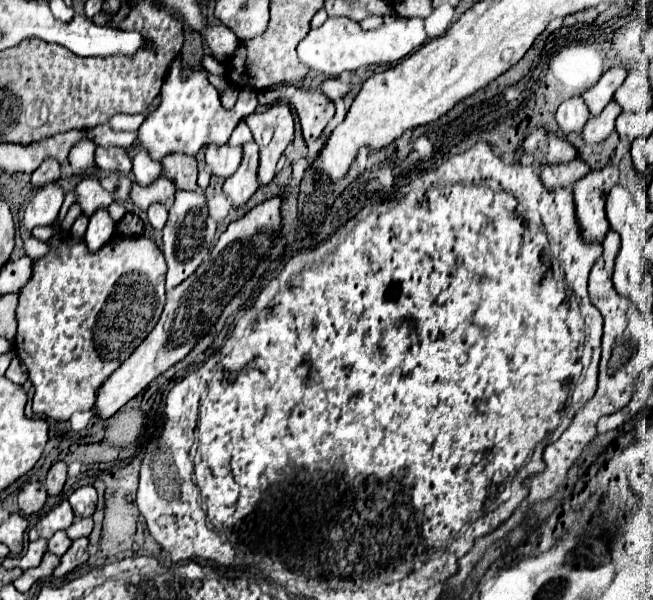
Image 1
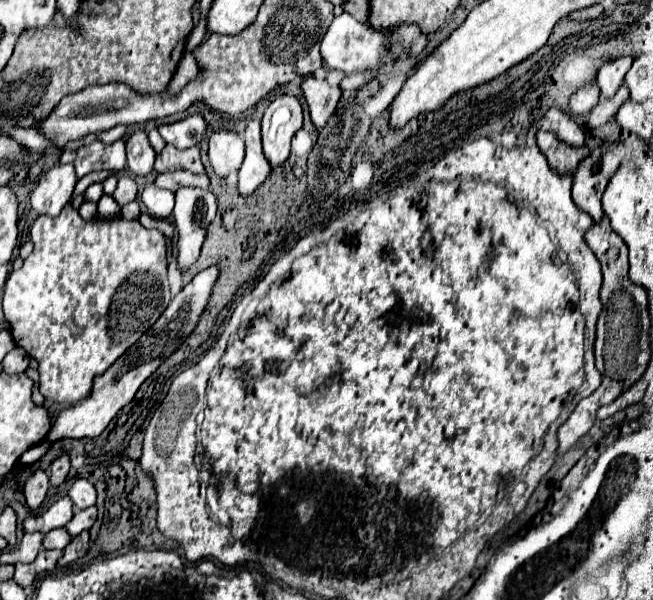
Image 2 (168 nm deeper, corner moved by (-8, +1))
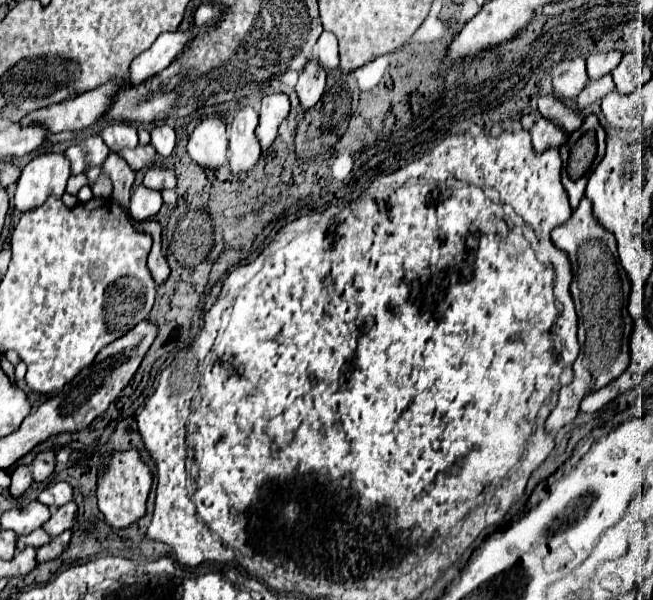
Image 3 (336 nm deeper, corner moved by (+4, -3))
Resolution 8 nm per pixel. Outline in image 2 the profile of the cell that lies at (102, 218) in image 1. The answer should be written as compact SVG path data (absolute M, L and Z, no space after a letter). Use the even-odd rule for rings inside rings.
M102 195L98 201L98 219L118 219L120 207L112 195Z

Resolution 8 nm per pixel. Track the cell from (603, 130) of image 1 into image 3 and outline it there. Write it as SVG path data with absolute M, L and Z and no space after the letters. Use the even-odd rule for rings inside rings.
M602 75L602 77L596 79L596 81L588 81L588 87L584 87L584 91L576 97L578 107L586 107L586 105L590 105L590 103L602 101L602 97L604 97L606 93L610 93L612 89L614 89L612 75Z

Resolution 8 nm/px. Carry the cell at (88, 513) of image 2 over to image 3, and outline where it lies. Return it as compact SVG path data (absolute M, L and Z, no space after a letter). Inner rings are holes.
M74 501L66 503L66 505L58 507L58 509L54 509L52 515L50 515L50 519L44 523L42 529L46 529L46 533L48 533L50 537L56 537L56 535L60 535L62 531L72 529L74 519L76 519L76 511L78 511L78 507L76 507Z

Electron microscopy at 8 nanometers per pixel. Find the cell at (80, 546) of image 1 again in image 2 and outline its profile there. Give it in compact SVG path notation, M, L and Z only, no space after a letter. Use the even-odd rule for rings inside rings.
M82 531L78 537L74 537L70 541L70 545L64 549L64 555L62 559L58 561L58 567L66 567L70 563L74 563L76 559L82 559L90 549L90 535L88 531Z

